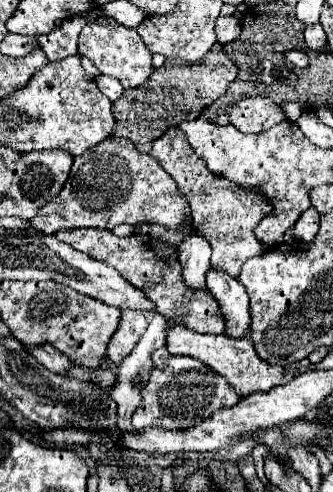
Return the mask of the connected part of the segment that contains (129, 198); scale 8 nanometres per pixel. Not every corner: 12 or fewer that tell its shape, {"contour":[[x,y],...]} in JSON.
{"contour":[[107,137],[33,227],[191,221],[157,159]]}

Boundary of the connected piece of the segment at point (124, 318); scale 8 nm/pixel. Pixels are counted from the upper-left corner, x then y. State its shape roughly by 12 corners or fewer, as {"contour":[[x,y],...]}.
{"contour":[[121,309],[119,327],[107,347],[121,365],[147,329],[141,311]]}

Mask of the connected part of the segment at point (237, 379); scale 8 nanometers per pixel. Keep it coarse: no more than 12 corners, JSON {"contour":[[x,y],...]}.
{"contour":[[175,323],[167,351],[223,375],[247,397],[281,383],[249,337],[199,335]]}

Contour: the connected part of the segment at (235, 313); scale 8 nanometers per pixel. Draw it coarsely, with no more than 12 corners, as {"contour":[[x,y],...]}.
{"contour":[[215,267],[207,287],[227,319],[227,335],[249,329],[249,297],[235,277]]}

